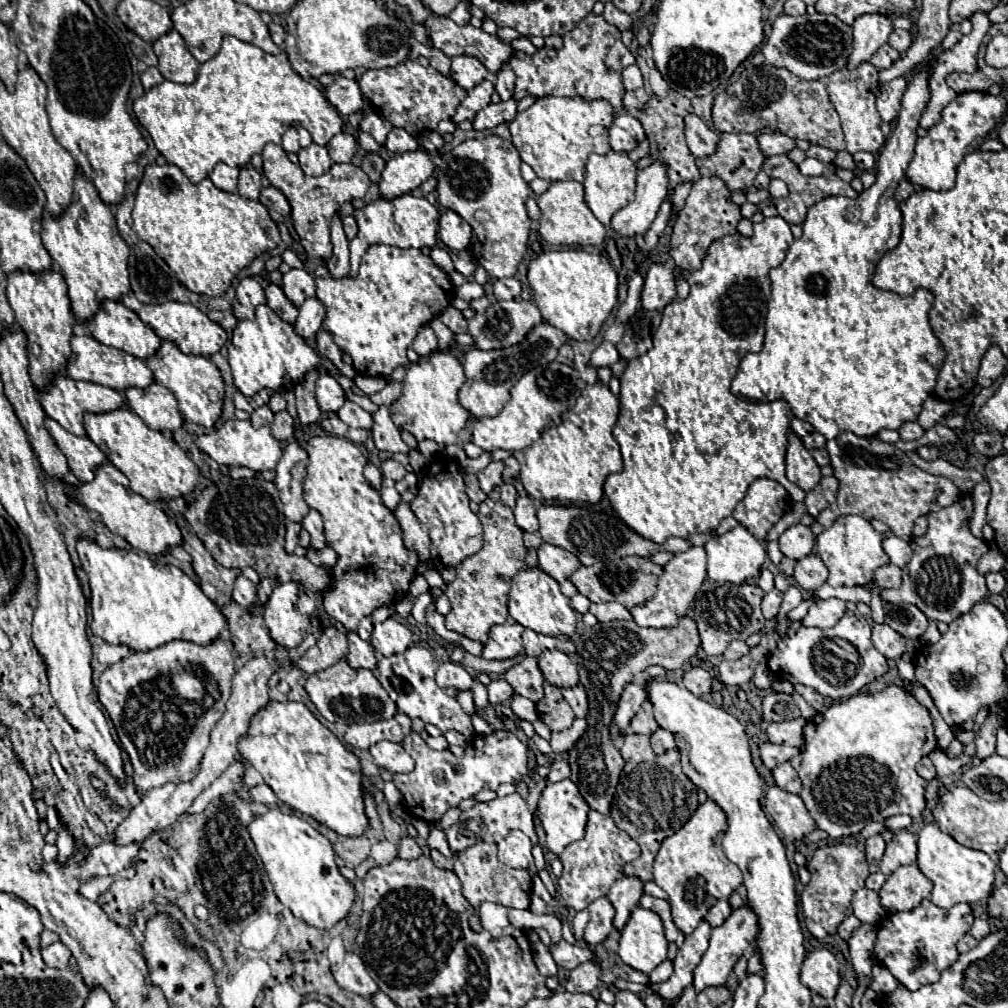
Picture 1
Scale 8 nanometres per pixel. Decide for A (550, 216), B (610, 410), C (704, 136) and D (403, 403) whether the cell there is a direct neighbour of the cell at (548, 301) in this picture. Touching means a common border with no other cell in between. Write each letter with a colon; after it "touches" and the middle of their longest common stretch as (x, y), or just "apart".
A: touches (570, 246)
B: apart
C: apart
D: apart

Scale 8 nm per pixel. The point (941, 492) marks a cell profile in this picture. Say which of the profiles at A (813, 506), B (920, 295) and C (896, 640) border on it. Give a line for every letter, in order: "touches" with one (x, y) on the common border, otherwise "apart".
A: touches (835, 498)
B: touches (851, 432)
C: apart

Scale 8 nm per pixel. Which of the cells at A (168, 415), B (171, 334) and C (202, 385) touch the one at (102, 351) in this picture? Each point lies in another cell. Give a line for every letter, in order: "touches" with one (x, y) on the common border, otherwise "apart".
A: touches (138, 387)
B: apart
C: touches (150, 370)

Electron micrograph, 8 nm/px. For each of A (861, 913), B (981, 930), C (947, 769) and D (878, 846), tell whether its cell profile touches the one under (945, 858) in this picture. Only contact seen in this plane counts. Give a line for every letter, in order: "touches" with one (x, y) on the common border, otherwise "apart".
A: apart
B: apart
C: apart
D: apart

